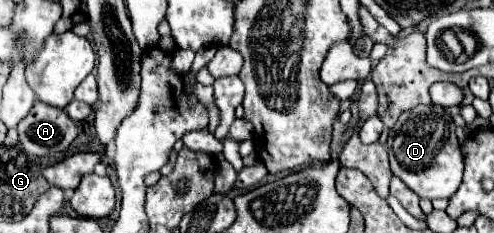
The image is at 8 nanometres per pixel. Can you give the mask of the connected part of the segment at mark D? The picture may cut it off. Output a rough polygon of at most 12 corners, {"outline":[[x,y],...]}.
{"outline":[[403,111],[391,171],[419,197],[451,197],[463,155],[449,111]]}

